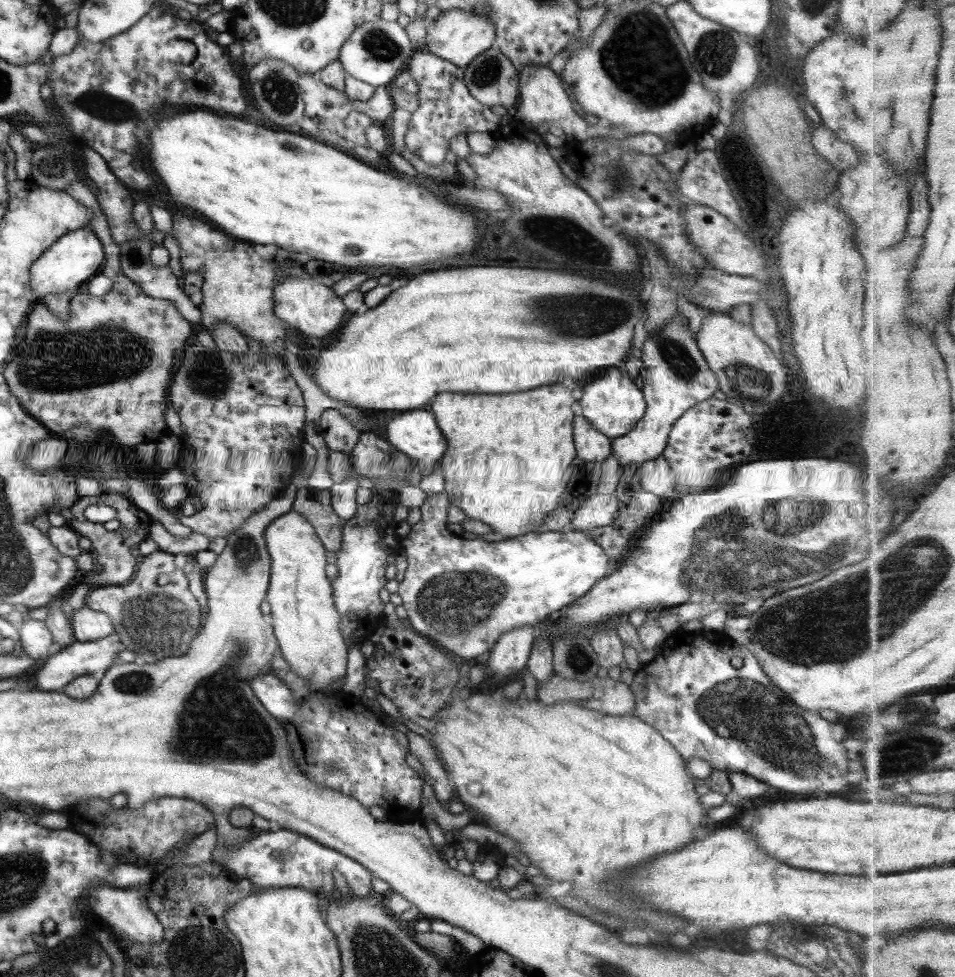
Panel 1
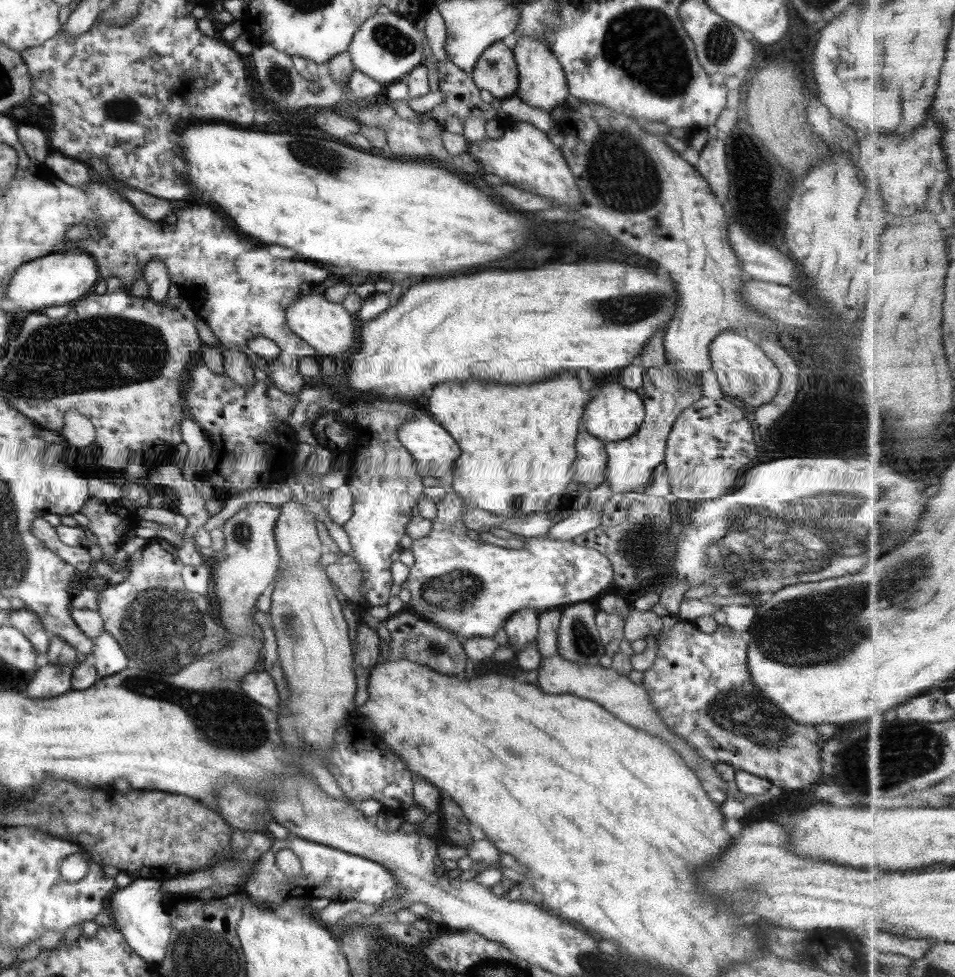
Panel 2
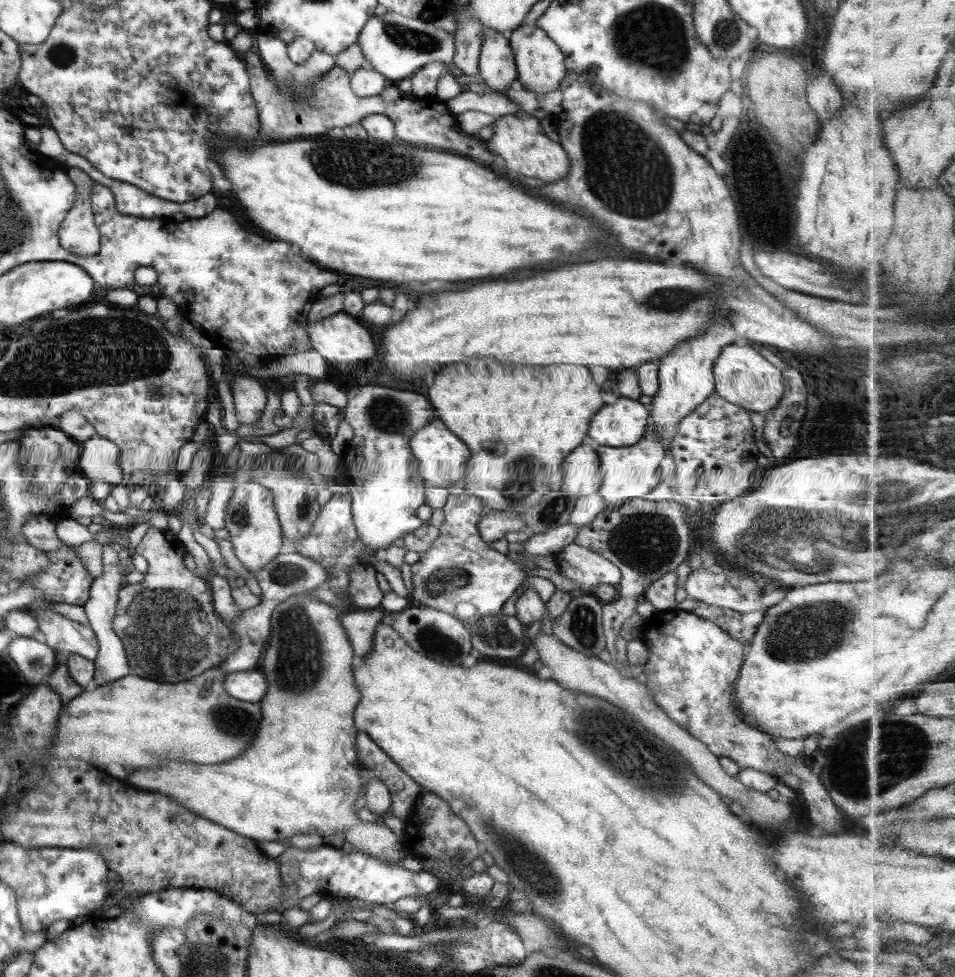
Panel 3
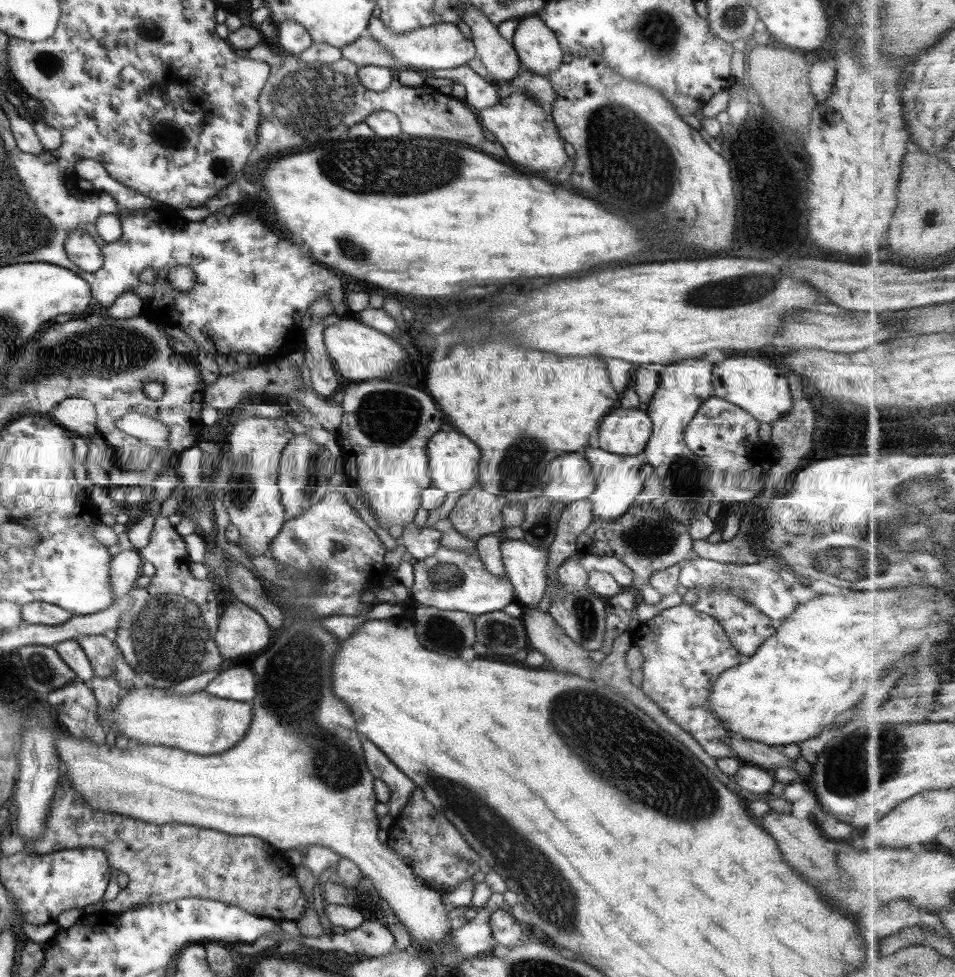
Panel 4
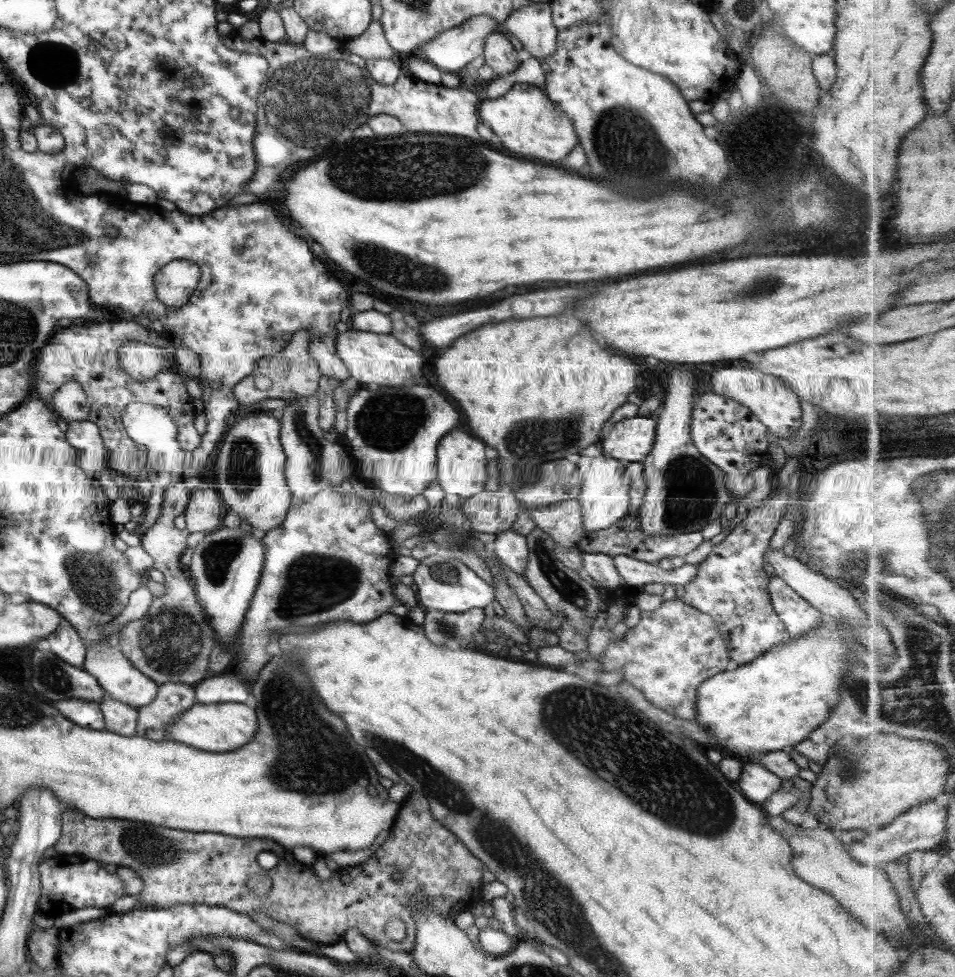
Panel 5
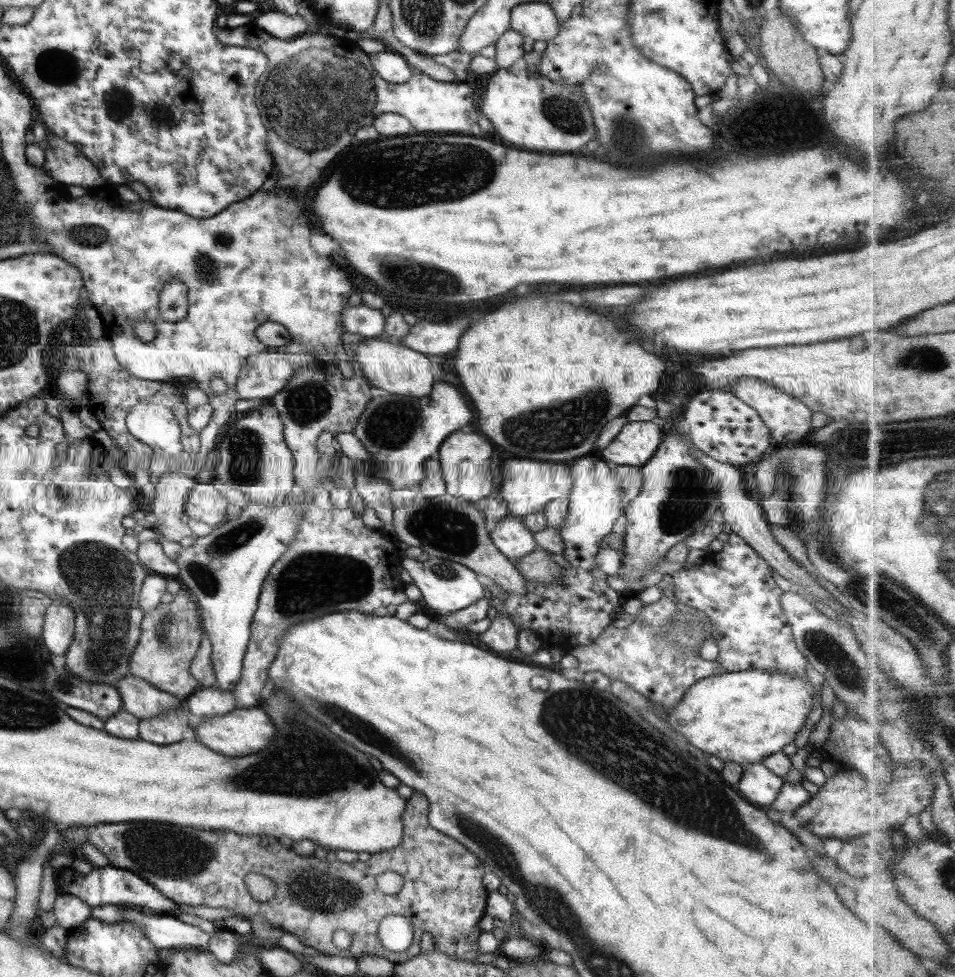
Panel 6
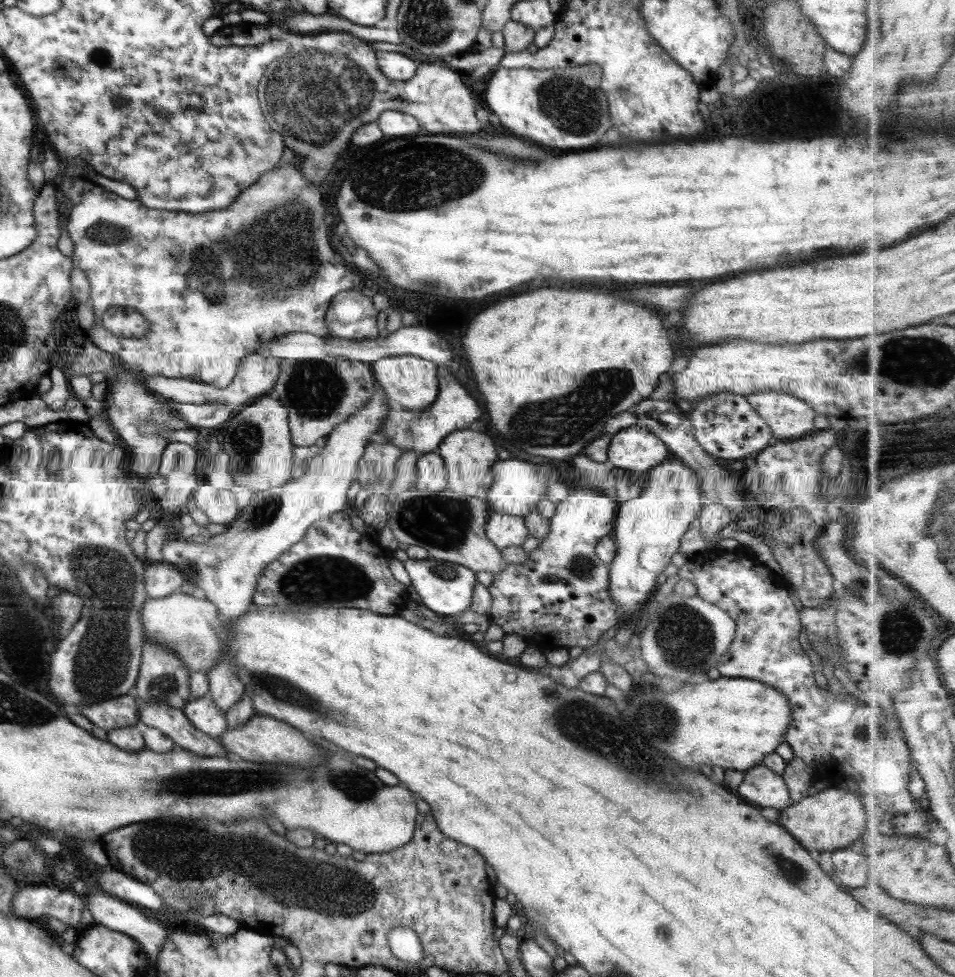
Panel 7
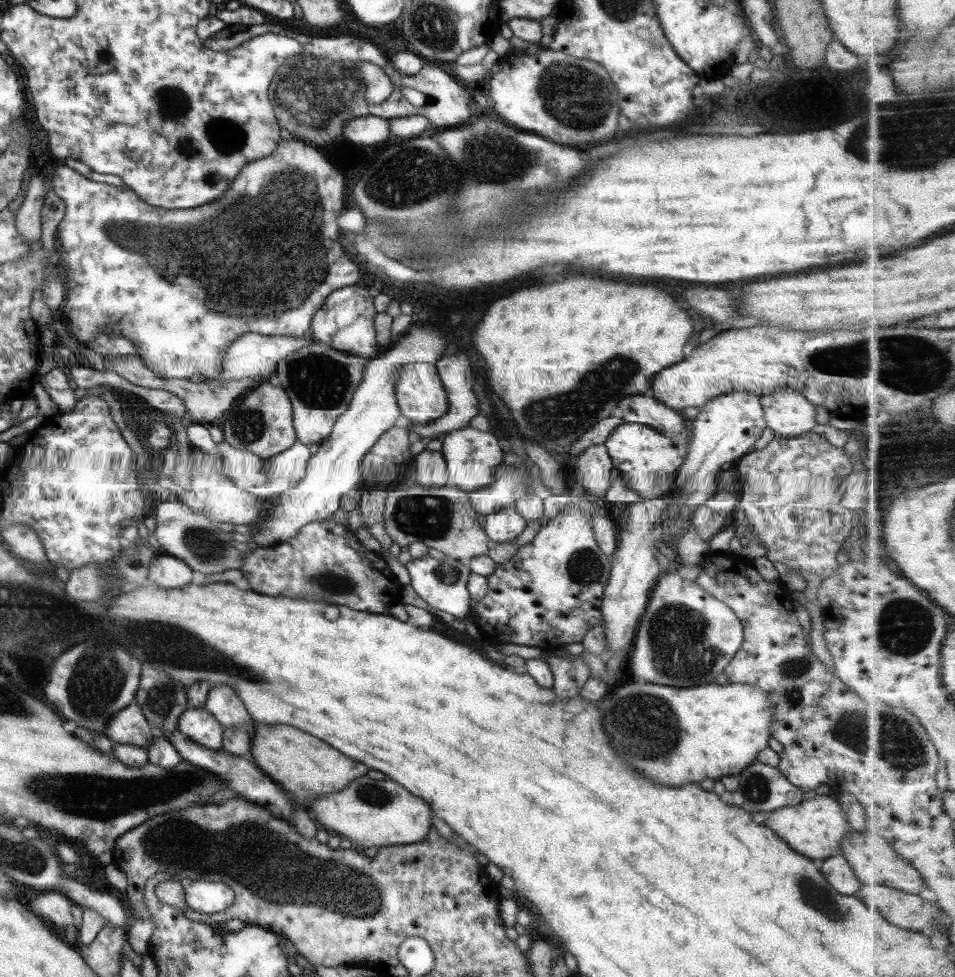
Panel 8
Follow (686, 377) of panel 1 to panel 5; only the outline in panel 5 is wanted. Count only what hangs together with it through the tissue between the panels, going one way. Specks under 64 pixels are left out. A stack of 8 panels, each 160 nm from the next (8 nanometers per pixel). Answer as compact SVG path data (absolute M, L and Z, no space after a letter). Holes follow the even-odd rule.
M604 454L597 457L581 455L577 472L582 478L581 489L577 496L580 502L584 535L611 528L618 520L628 515L630 506L630 481L626 480L626 463Z

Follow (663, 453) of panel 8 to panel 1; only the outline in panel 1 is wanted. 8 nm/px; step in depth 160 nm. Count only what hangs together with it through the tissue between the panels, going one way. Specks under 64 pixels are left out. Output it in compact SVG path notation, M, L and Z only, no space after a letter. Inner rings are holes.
M608 367L602 378L588 383L583 391L578 391L577 397L582 414L596 430L612 440L628 434L644 416L647 407L643 390L636 384L636 380L626 374L626 370L622 372L619 367Z

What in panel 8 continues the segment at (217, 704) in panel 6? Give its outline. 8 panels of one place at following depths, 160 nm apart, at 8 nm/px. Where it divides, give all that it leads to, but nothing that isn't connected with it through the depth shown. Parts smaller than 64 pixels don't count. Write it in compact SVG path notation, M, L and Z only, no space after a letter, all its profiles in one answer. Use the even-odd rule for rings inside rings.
M205 707L185 710L177 726L188 738L206 748L223 748L224 726Z

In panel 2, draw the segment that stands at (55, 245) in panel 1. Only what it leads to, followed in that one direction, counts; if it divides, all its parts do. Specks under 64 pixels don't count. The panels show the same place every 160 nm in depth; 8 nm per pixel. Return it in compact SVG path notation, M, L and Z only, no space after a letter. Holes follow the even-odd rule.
M70 245L61 251L24 263L11 277L4 298L16 304L18 311L42 312L49 306L71 304L75 300L84 299L84 296L93 292L99 279L96 259L80 246Z

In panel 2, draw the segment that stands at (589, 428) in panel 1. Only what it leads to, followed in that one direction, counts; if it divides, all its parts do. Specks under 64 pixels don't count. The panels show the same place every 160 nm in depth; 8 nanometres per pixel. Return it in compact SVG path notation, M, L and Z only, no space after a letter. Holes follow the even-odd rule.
M588 431L578 433L575 449L577 457L572 464L572 479L584 484L590 490L598 488L605 481L608 455L605 443Z

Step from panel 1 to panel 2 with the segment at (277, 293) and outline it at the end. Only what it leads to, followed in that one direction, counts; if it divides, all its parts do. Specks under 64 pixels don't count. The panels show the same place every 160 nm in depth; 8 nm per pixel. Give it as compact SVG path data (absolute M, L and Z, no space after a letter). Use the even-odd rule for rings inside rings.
M320 288L312 292L300 293L285 308L285 322L294 334L305 340L317 352L316 357L323 356L350 356L358 344L358 327L354 327L351 314L342 303L334 303L324 296Z

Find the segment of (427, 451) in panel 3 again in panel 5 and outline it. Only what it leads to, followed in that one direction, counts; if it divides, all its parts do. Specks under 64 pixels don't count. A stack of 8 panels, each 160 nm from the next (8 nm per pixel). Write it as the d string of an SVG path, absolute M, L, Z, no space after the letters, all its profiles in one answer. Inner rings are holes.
M460 430L450 431L443 436L437 449L437 481L444 490L445 496L441 508L456 509L460 502L468 500L482 492L486 486L488 458L485 450L487 446L472 434L464 434Z

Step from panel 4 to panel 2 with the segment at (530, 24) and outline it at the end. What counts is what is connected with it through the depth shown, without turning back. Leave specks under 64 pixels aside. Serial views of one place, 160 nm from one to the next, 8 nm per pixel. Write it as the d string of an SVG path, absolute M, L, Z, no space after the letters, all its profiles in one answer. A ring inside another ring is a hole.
M517 36L516 46L512 52L519 71L519 84L515 96L534 108L549 112L564 105L569 94L569 86L562 65L552 54L549 46L534 37Z

